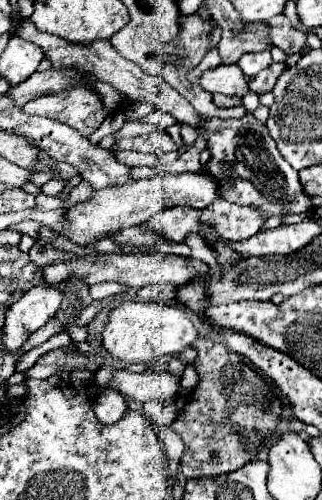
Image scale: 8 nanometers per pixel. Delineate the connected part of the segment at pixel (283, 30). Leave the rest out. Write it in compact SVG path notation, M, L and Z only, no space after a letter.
M284 16L266 22L266 30L268 30L270 42L280 46L286 54L300 52L300 46L306 46L306 36L294 30Z

